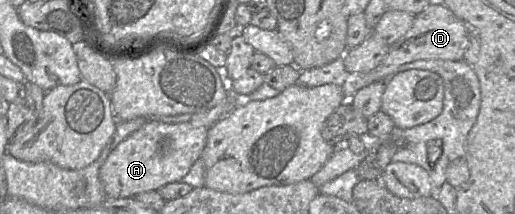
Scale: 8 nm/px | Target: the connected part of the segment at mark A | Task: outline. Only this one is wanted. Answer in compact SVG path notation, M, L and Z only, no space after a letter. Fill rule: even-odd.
M149 121L120 142L99 170L105 193L111 198L134 197L159 190L169 183L181 182L192 165L201 158L207 141L208 127L194 126L189 121L164 123Z

